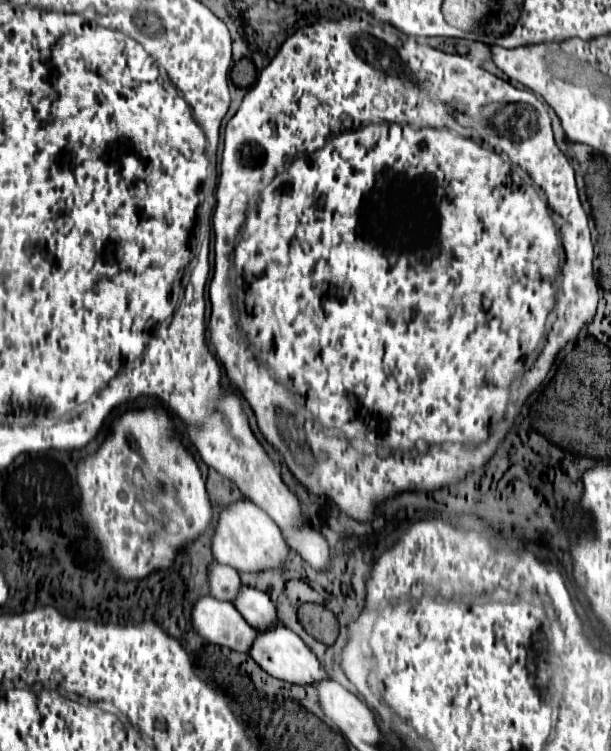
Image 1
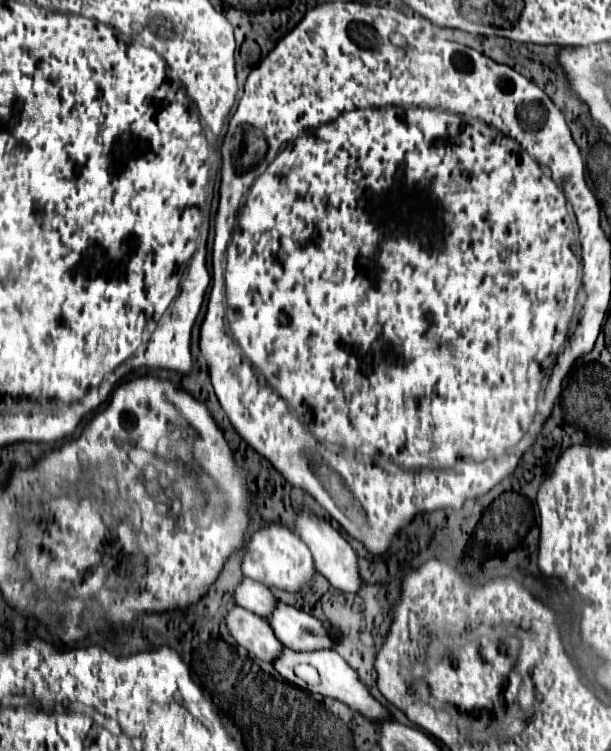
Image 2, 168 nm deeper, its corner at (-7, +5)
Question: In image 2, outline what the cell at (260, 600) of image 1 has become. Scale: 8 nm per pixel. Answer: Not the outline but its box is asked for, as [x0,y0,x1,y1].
[267,601,335,651]

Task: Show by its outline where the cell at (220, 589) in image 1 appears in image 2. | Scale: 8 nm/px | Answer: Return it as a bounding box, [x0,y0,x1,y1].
[235,577,275,619]

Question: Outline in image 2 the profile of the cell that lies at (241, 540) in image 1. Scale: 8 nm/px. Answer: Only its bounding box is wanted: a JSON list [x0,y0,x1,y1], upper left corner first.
[241,523,317,593]

